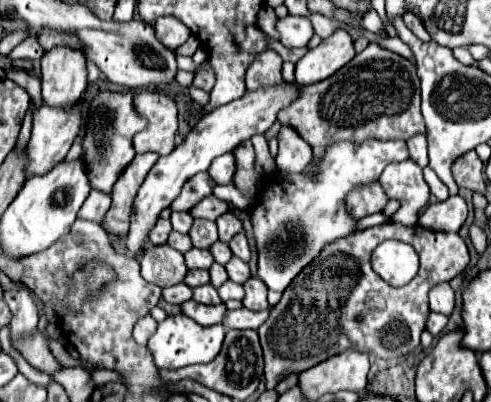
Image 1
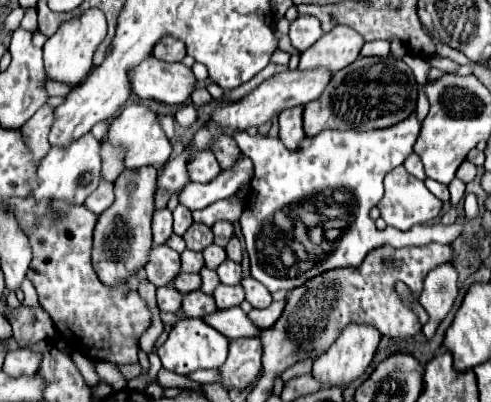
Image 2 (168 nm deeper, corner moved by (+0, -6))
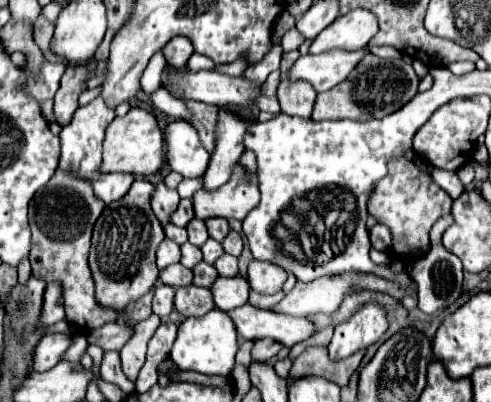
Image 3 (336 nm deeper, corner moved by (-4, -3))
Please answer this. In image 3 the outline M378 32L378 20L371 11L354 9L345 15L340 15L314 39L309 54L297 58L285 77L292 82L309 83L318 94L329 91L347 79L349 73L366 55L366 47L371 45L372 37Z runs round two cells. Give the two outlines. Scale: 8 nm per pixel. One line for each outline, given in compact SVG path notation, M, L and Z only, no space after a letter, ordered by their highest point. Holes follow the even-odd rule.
M354 9L336 17L335 21L325 27L311 43L309 54L316 55L331 50L366 50L378 32L376 15L364 9Z
M331 50L300 56L285 77L292 82L309 83L315 92L323 93L347 79L364 55L366 50Z

